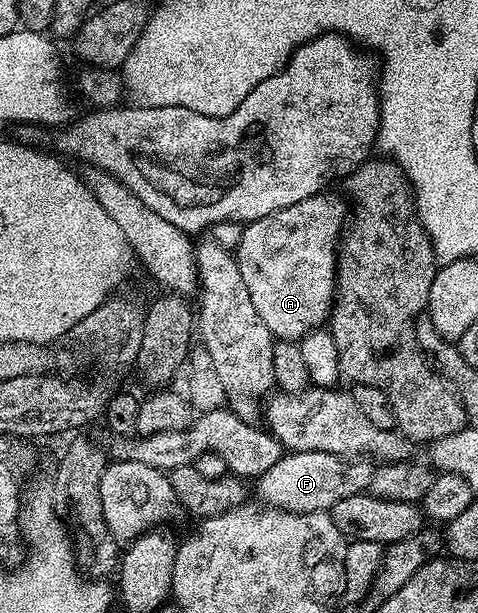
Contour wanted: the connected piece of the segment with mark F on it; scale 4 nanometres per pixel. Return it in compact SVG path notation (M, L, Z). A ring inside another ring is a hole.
M287 452L254 481L260 505L286 512L327 512L341 498L366 493L371 486L373 464L367 458L344 458L324 452Z

